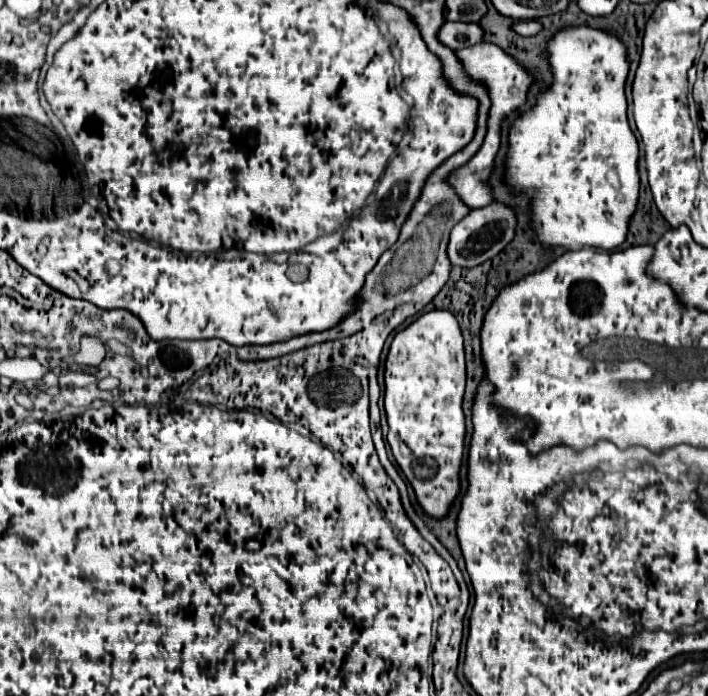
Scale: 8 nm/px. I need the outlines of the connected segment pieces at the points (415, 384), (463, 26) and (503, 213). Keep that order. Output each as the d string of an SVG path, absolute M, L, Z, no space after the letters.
M429 311L401 329L385 361L385 411L393 457L431 517L447 515L459 493L459 467L465 441L461 409L465 393L465 353L457 319L449 311Z
M443 23L437 39L449 49L463 49L481 41L481 27L477 23Z
M491 203L485 209L475 209L473 213L465 215L463 221L459 221L449 237L447 245L447 257L453 267L471 269L477 267L489 259L493 259L515 235L515 215L509 207L501 203Z

